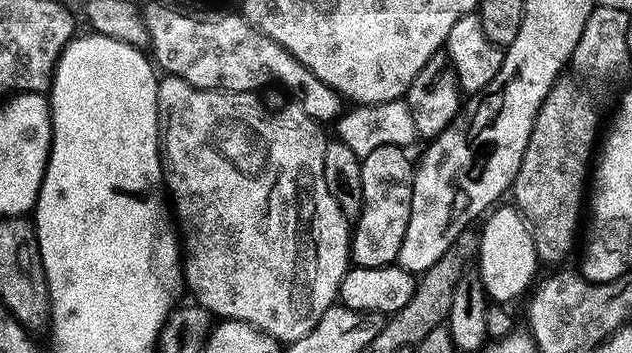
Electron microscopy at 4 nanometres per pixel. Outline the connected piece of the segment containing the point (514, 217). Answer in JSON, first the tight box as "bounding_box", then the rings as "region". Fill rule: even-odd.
{"bounding_box":[476,205,540,305],"region":[[[513,205],[502,206],[495,206],[485,216],[486,224],[480,227],[476,270],[487,296],[495,304],[510,305],[513,299],[520,298],[522,294],[525,296],[531,290],[535,282],[534,274],[537,273],[538,267],[540,268],[540,260],[530,227],[523,219],[522,212]]]}

